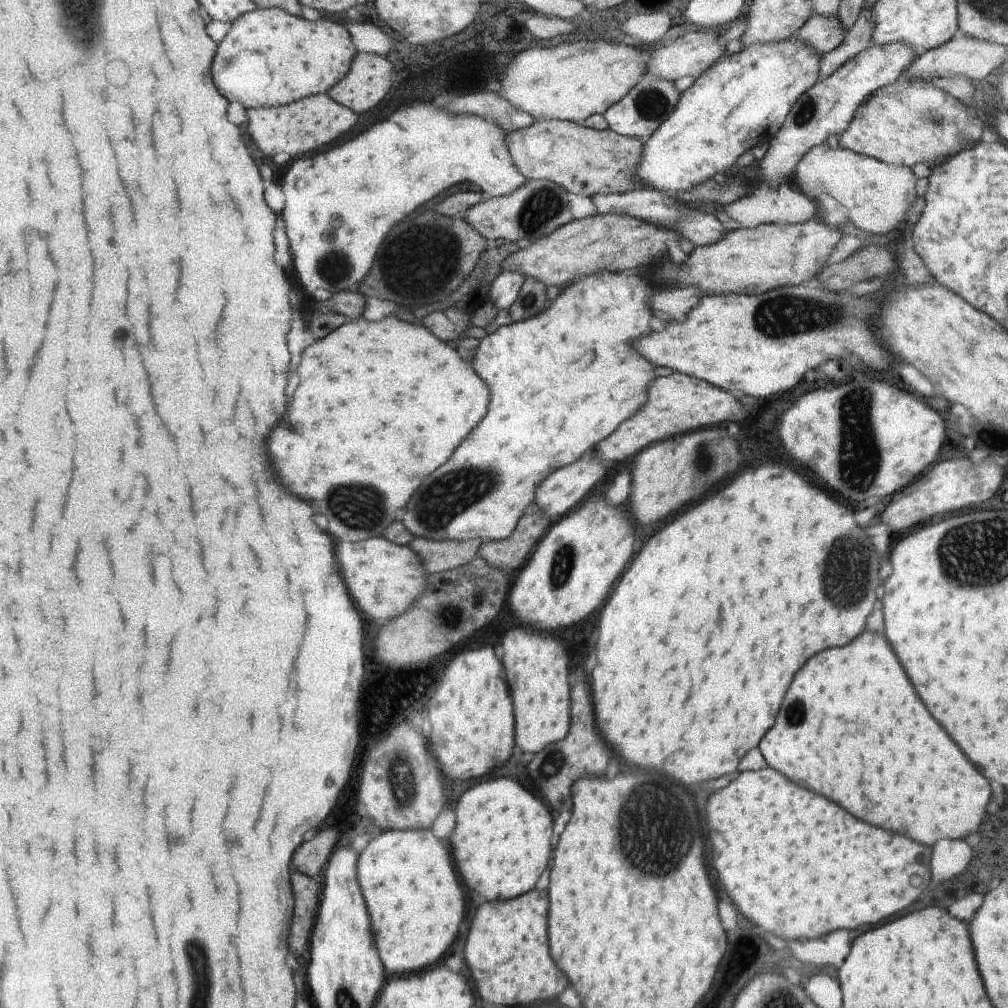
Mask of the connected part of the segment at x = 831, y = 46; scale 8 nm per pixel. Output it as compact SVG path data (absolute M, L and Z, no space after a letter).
M816 13L797 30L796 34L802 42L810 43L822 56L840 46L847 32L843 29L837 14L825 17Z

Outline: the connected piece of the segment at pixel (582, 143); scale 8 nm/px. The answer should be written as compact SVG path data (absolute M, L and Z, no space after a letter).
M538 118L528 128L507 132L507 147L518 172L527 179L544 179L562 186L570 194L591 197L593 194L610 194L647 188L635 177L642 160L644 142L639 138L619 135L612 129L596 130L564 119Z

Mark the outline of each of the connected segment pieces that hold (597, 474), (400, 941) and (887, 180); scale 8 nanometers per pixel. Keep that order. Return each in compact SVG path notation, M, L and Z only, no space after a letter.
M585 455L549 474L538 486L535 492L534 508L540 508L542 512L554 521L572 510L585 494L588 494L606 474L607 465L598 457Z
M431 829L383 831L357 858L357 879L366 903L374 944L383 969L390 976L434 967L446 958L448 947L464 920L464 893L452 854Z
M826 143L810 147L804 153L793 179L795 186L814 201L828 193L847 208L849 220L854 226L876 234L888 234L900 222L907 220L907 212L918 197L917 180L913 168L909 166L885 163L842 147L834 150Z

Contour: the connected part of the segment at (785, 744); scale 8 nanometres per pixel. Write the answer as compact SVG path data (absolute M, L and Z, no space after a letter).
M864 630L848 646L830 648L830 650L824 650L824 652L812 656L810 662L806 662L802 666L802 670L794 676L794 682L790 684L790 690L788 690L784 704L780 708L780 714L776 716L776 724L762 737L758 748L765 758L767 766L783 775L786 774L786 778L789 778L792 782L808 786L808 790L826 796L828 800L842 806L844 810L848 810L856 818L862 818L864 822L870 822L874 826L880 826L880 828L886 828L886 830L892 830L892 832L898 832L898 834L904 834L904 836L914 838L916 842L926 844L926 846L932 846L934 842L938 842L942 838L966 840L968 834L978 832L978 826L982 824L986 810L992 810L991 796L993 790L990 790L988 780L976 770L974 764L968 762L968 758L962 754L962 750L950 740L950 736L942 730L942 726L930 716L930 712L918 700L918 694L912 688L912 684L906 676L906 671L902 668L896 653L892 652L892 647L882 633L876 634Z

